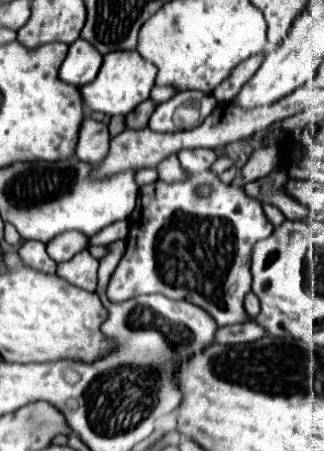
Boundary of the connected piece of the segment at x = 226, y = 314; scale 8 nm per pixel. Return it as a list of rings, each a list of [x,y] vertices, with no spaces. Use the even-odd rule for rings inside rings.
[[[194,148],[178,152],[182,168],[188,172],[186,182],[152,182],[140,188],[138,202],[134,212],[130,214],[130,232],[126,238],[126,252],[114,270],[108,292],[112,292],[112,300],[124,302],[128,298],[140,294],[164,294],[172,300],[188,300],[200,308],[204,308],[218,326],[238,324],[250,320],[244,312],[244,298],[248,292],[240,292],[238,272],[242,266],[250,264],[252,248],[258,240],[264,240],[272,234],[274,226],[262,212],[262,204],[250,198],[242,188],[234,184],[224,184],[218,174],[212,172],[212,164],[216,162],[214,150]],[[202,184],[212,186],[212,194],[208,198],[198,198],[196,188]]]

